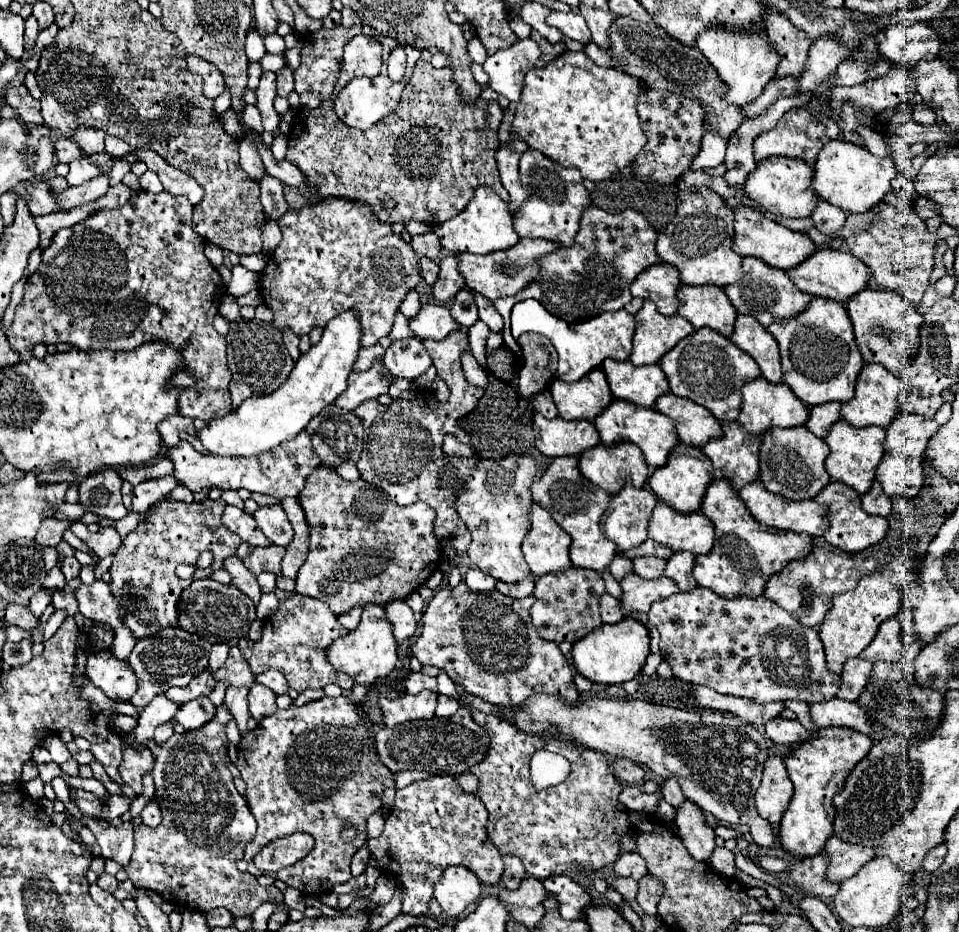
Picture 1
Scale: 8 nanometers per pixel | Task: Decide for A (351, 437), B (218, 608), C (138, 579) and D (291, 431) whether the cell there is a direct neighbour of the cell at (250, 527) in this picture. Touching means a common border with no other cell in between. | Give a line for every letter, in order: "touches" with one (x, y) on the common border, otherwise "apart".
A: apart
B: apart
C: touches (227, 527)
D: apart

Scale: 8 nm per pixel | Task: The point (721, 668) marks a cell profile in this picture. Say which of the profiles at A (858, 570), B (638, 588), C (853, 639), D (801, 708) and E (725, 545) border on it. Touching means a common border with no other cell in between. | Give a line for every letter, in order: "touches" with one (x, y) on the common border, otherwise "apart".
A: touches (788, 613)
B: touches (661, 600)
C: touches (825, 655)
D: touches (798, 699)
E: touches (727, 597)

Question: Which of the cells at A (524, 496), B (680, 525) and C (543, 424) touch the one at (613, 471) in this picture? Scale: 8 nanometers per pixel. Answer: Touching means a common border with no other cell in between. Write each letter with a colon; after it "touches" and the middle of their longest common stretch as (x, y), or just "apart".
A: apart
B: apart
C: touches (590, 448)

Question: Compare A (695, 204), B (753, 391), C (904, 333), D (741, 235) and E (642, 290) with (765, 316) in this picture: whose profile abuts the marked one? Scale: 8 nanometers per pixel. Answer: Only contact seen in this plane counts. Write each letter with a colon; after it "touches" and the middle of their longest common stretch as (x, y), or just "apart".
A: touches (740, 276)
B: apart
C: apart
D: touches (765, 262)
E: apart

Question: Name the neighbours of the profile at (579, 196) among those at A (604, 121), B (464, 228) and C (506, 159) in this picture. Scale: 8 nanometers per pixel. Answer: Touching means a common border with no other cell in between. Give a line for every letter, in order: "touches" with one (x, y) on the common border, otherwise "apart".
A: touches (557, 162)
B: touches (514, 228)
C: touches (522, 183)

